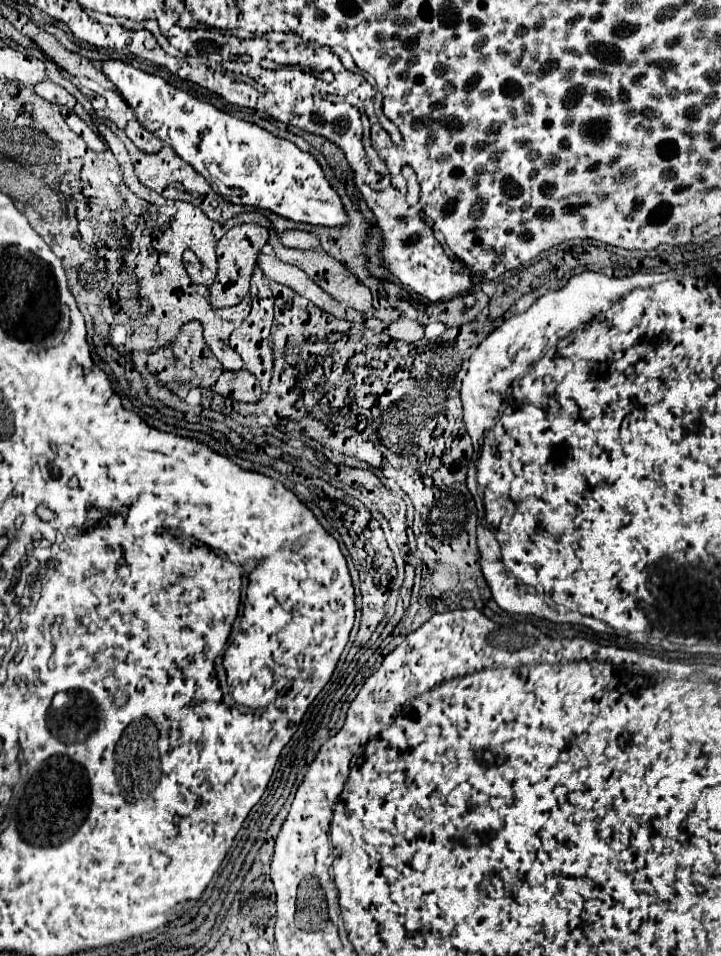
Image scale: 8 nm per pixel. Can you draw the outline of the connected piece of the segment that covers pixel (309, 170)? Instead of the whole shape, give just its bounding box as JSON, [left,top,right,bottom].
[97,60,349,228]

